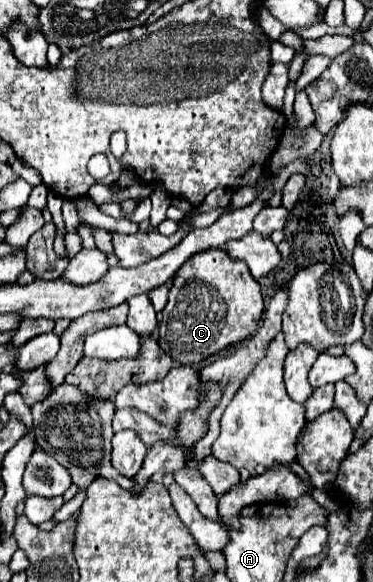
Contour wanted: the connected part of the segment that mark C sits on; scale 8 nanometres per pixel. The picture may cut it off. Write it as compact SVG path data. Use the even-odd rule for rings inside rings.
M223 250L195 254L175 274L169 302L159 324L159 346L181 366L195 366L235 342L249 338L261 322L263 296L245 262L233 262Z

